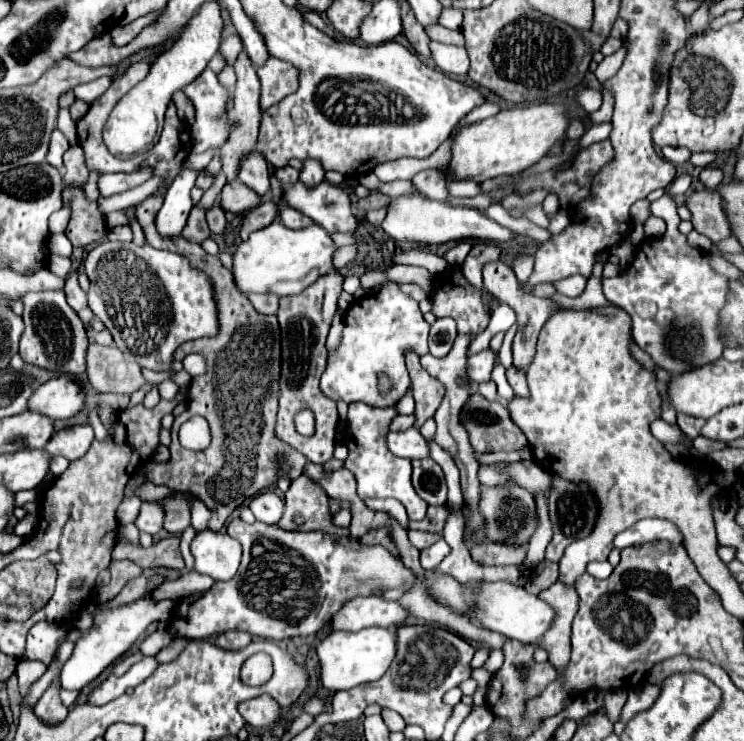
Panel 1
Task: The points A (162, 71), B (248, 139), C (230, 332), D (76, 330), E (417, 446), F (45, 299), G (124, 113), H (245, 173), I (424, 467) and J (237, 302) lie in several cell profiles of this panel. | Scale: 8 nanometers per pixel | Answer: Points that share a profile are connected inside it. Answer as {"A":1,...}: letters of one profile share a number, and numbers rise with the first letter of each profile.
{"A":1,"B":2,"C":3,"D":4,"E":5,"F":4,"G":1,"H":6,"I":7,"J":3}

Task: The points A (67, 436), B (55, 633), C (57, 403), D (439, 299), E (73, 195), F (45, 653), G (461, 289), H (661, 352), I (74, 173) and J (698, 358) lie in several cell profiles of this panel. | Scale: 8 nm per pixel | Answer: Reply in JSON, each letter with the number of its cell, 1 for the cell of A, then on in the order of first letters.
{"A":1,"B":2,"C":3,"D":4,"E":5,"F":2,"G":4,"H":6,"I":7,"J":6}

